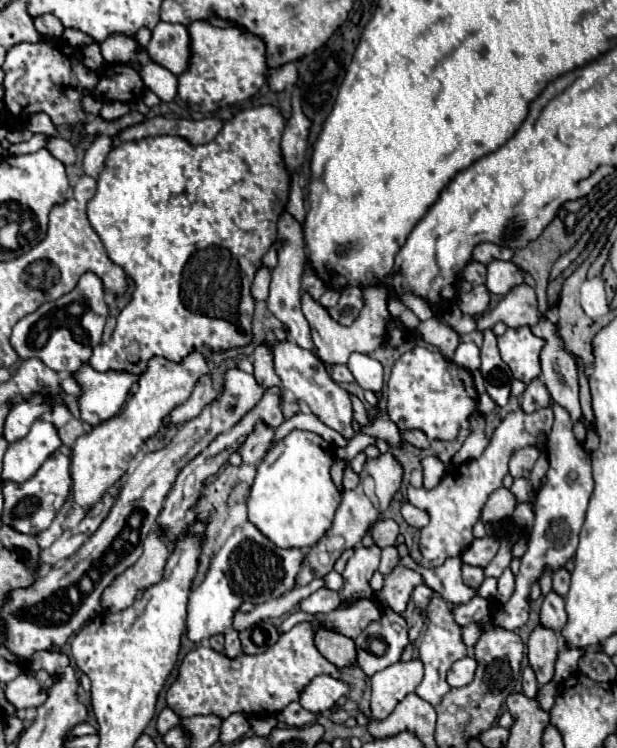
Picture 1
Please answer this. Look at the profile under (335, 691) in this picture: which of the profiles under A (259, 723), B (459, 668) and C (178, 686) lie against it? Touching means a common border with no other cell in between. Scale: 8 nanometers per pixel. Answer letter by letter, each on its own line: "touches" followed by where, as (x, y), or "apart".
A: apart
B: apart
C: touches (311, 681)

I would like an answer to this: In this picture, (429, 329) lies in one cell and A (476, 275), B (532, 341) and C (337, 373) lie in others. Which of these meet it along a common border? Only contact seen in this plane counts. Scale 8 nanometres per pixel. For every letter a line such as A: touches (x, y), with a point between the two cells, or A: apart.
A: apart
B: apart
C: apart

